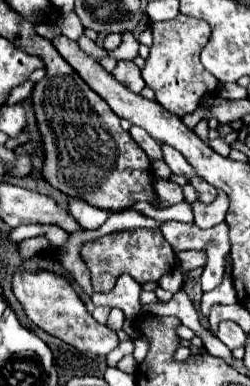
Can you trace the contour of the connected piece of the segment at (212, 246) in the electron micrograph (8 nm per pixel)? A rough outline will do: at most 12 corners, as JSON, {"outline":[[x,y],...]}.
{"outline":[[164,221],[160,231],[176,253],[206,253],[204,291],[220,285],[230,251],[224,221],[212,229]]}

